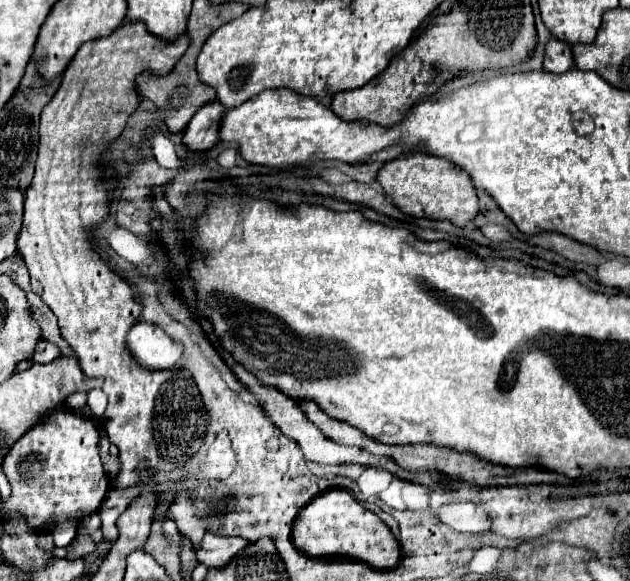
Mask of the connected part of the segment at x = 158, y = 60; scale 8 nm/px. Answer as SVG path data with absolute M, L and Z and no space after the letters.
M134 21L124 23L112 35L92 39L78 49L78 53L64 71L60 89L40 115L40 149L36 161L36 175L26 191L22 229L16 241L18 253L22 255L30 277L42 285L42 301L58 317L60 333L78 355L82 371L88 377L104 379L102 389L108 395L104 429L108 433L110 443L120 449L122 461L122 469L116 477L114 489L128 489L138 481L136 469L140 461L146 461L146 465L154 473L164 473L182 467L182 463L186 463L186 459L190 459L190 455L198 451L202 435L206 431L206 409L202 407L196 383L188 371L140 371L134 359L130 359L130 353L124 347L124 339L126 331L130 331L130 327L136 323L140 311L138 303L134 301L134 291L96 255L96 251L92 251L88 235L82 235L90 229L90 225L100 223L108 215L108 191L114 185L104 183L104 179L108 179L112 173L102 173L98 169L98 161L102 149L122 133L128 115L138 107L140 95L136 87L136 77L144 69L152 69L160 75L166 75L178 63L180 55L188 49L188 45L188 33L180 35L174 41L164 41L152 35L142 21Z

